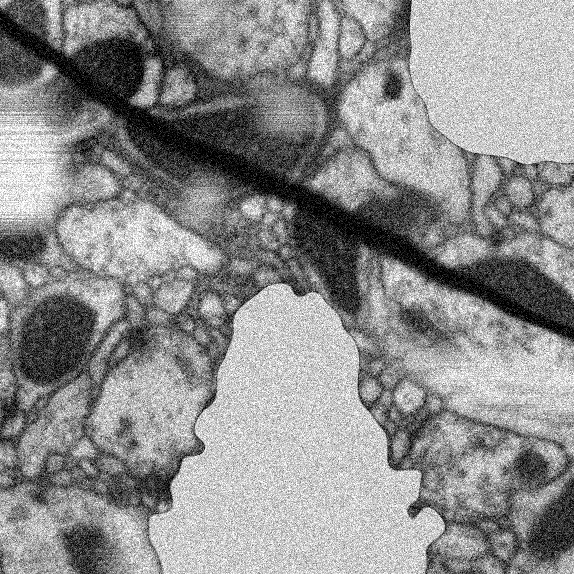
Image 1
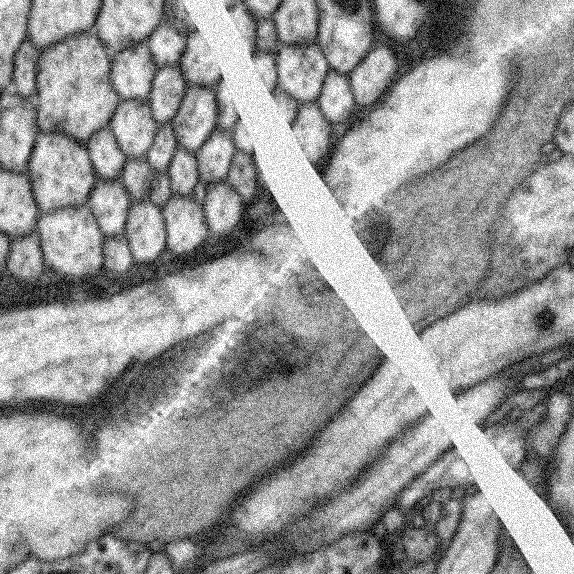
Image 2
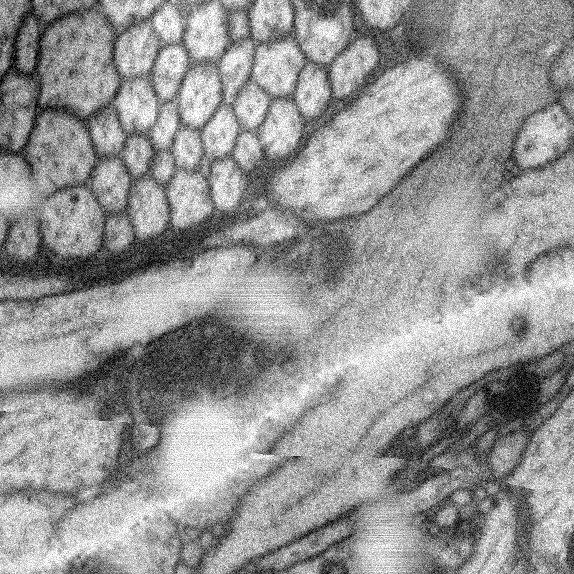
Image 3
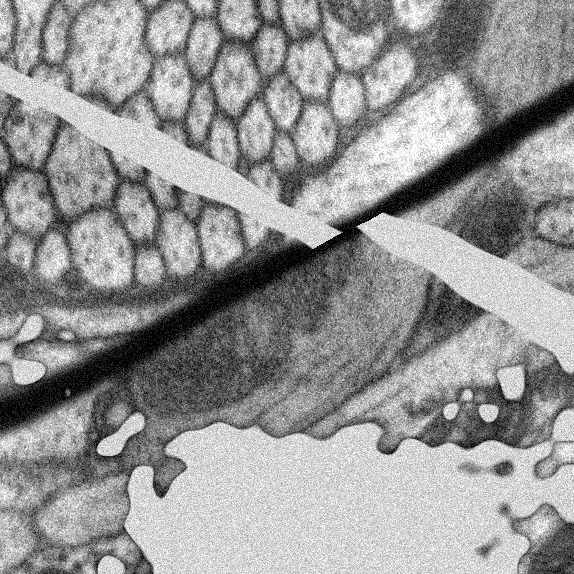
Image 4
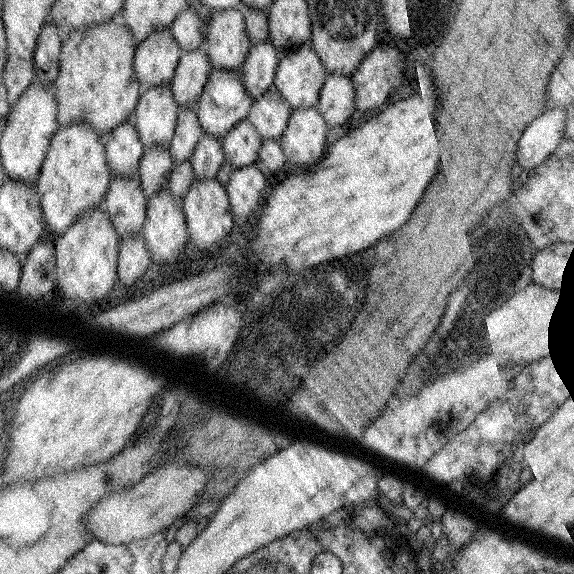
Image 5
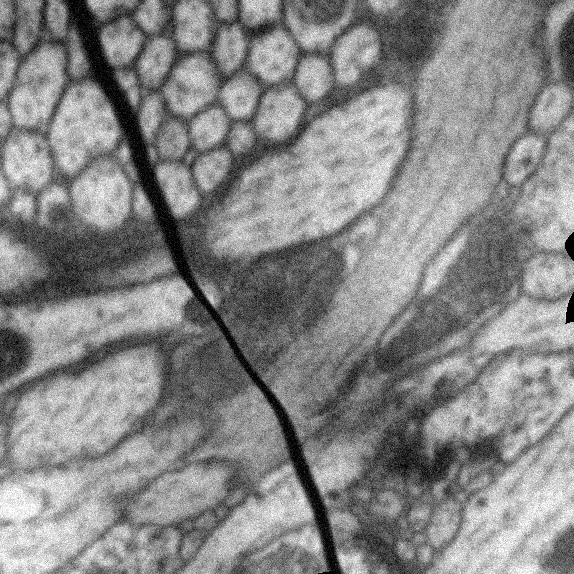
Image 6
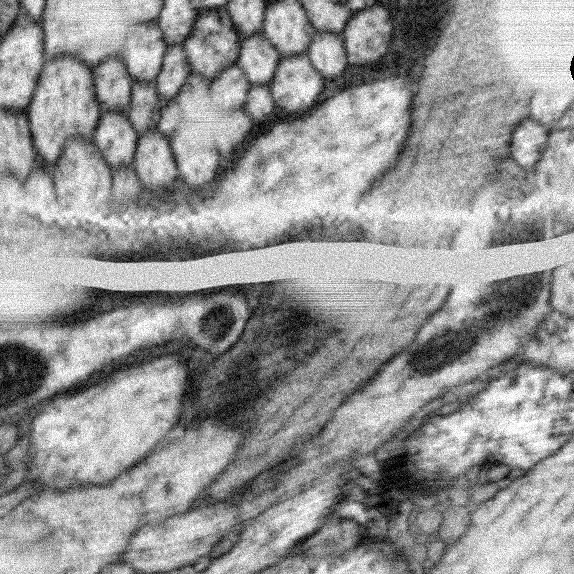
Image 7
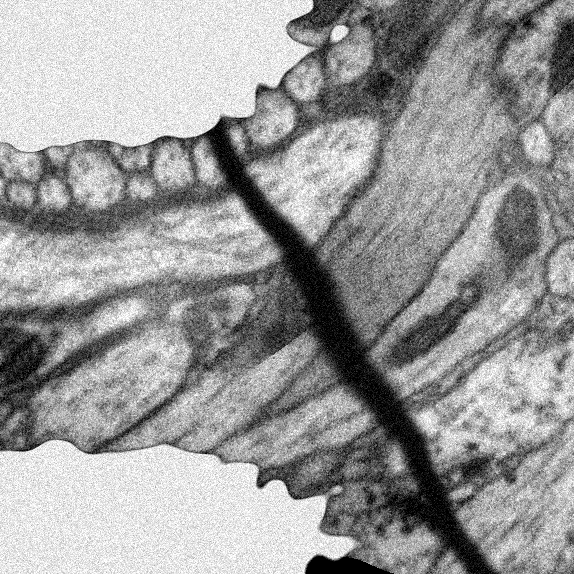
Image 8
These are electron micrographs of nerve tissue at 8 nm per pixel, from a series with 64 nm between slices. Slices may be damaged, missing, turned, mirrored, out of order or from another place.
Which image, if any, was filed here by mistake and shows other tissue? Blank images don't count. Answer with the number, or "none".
1

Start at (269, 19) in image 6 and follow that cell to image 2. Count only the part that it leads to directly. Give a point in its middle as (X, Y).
(296, 22)

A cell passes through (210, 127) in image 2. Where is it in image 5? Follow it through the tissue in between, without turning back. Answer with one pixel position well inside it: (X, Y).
(224, 101)

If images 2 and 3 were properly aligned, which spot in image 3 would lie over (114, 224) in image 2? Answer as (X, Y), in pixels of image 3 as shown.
(115, 210)

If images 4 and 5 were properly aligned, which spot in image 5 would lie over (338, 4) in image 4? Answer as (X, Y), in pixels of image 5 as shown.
(330, 16)

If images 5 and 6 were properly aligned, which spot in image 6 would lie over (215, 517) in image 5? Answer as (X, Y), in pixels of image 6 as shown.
(234, 512)

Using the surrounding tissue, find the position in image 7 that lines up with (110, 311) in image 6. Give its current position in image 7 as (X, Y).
(115, 329)

